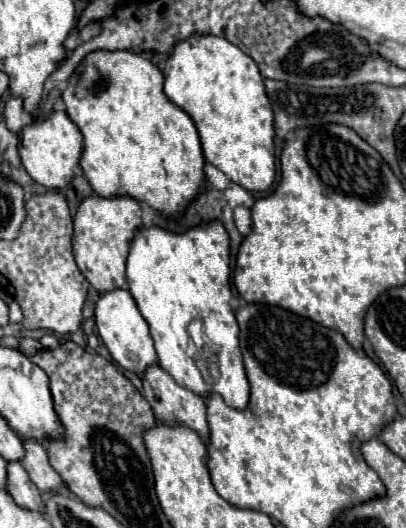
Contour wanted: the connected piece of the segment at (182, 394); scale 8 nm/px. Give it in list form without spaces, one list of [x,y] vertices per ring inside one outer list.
[[[153,363],[147,365],[147,369],[141,375],[143,381],[143,397],[149,401],[149,405],[153,407],[153,413],[159,421],[165,423],[183,423],[187,427],[191,427],[193,431],[197,431],[203,441],[209,439],[209,427],[207,427],[207,419],[205,419],[205,399],[185,387],[181,387],[165,369],[161,369],[161,365]]]

